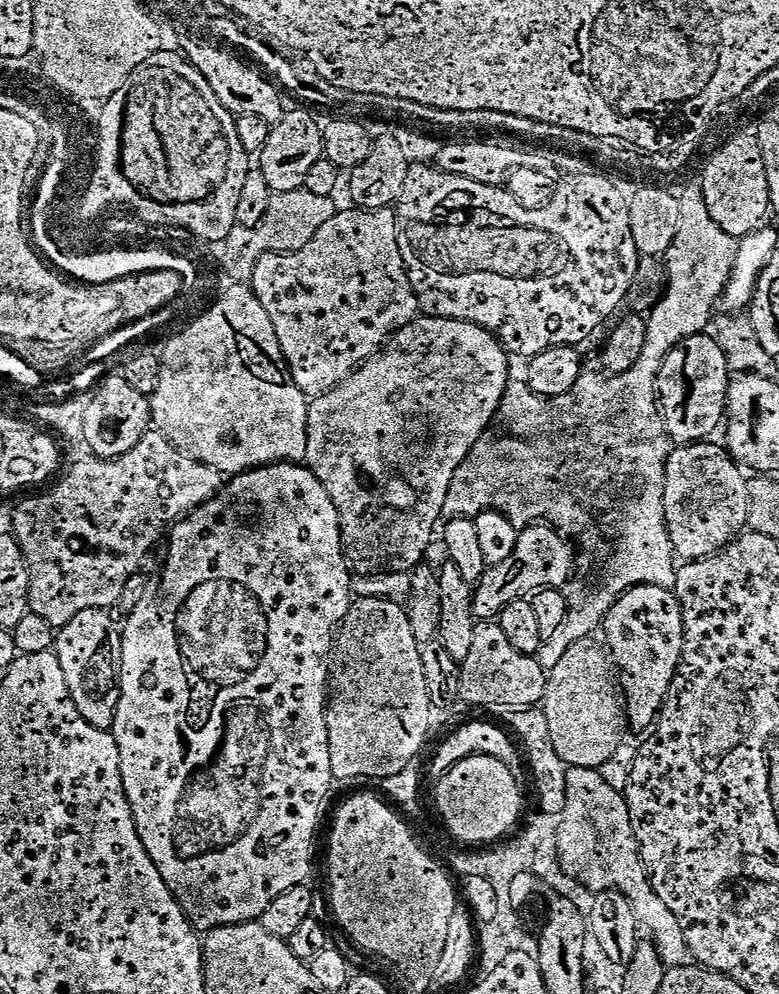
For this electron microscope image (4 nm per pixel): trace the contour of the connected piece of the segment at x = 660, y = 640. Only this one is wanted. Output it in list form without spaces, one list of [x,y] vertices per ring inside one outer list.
[[[634,584],[623,590],[612,609],[603,613],[602,634],[618,669],[628,728],[647,733],[657,723],[673,691],[684,658],[684,610],[672,588]]]

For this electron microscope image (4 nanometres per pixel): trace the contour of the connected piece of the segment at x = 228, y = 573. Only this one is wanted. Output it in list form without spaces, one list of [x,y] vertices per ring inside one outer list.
[[[281,462],[269,464],[263,468],[254,468],[247,472],[233,475],[221,488],[220,493],[213,500],[206,501],[201,508],[195,508],[192,513],[184,517],[171,529],[168,544],[168,565],[164,568],[164,581],[156,588],[156,597],[149,604],[140,604],[132,612],[128,625],[122,628],[122,654],[120,655],[120,702],[116,717],[110,729],[112,737],[120,751],[120,769],[122,782],[128,804],[132,807],[132,817],[136,820],[136,829],[156,863],[156,869],[168,885],[178,889],[183,897],[182,907],[193,921],[208,924],[207,926],[223,926],[226,924],[246,924],[259,921],[260,916],[282,894],[290,890],[290,886],[305,883],[312,872],[312,855],[316,852],[316,831],[320,828],[320,819],[324,816],[324,803],[328,800],[328,791],[334,785],[332,775],[332,759],[330,758],[330,734],[328,733],[328,702],[330,699],[330,661],[334,655],[334,633],[343,624],[348,616],[348,609],[354,603],[353,573],[350,571],[350,561],[346,555],[344,535],[340,533],[340,514],[330,494],[324,489],[322,482],[316,477],[311,468],[301,466],[296,462]]]

